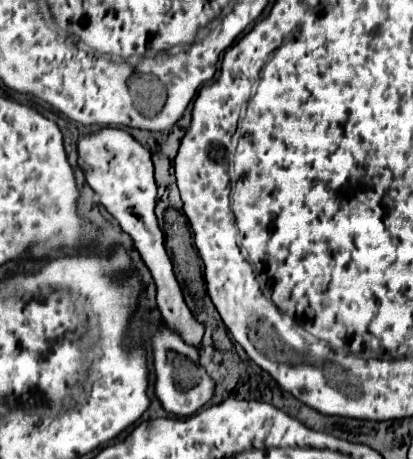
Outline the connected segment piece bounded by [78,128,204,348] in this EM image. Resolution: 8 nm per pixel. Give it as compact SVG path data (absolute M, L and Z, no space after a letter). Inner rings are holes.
M104 128L102 132L94 136L86 136L78 142L78 150L92 150L94 160L78 158L78 166L84 170L86 182L90 188L98 194L100 204L118 220L122 230L132 236L144 264L152 272L152 278L156 282L158 290L158 308L162 312L164 324L172 328L178 336L184 336L184 342L200 348L204 326L198 324L188 310L180 284L172 272L172 262L164 250L164 234L158 226L156 214L154 214L154 202L156 202L156 184L154 184L154 168L150 160L150 152L138 144L126 130L120 128ZM92 146L92 148L88 148Z

